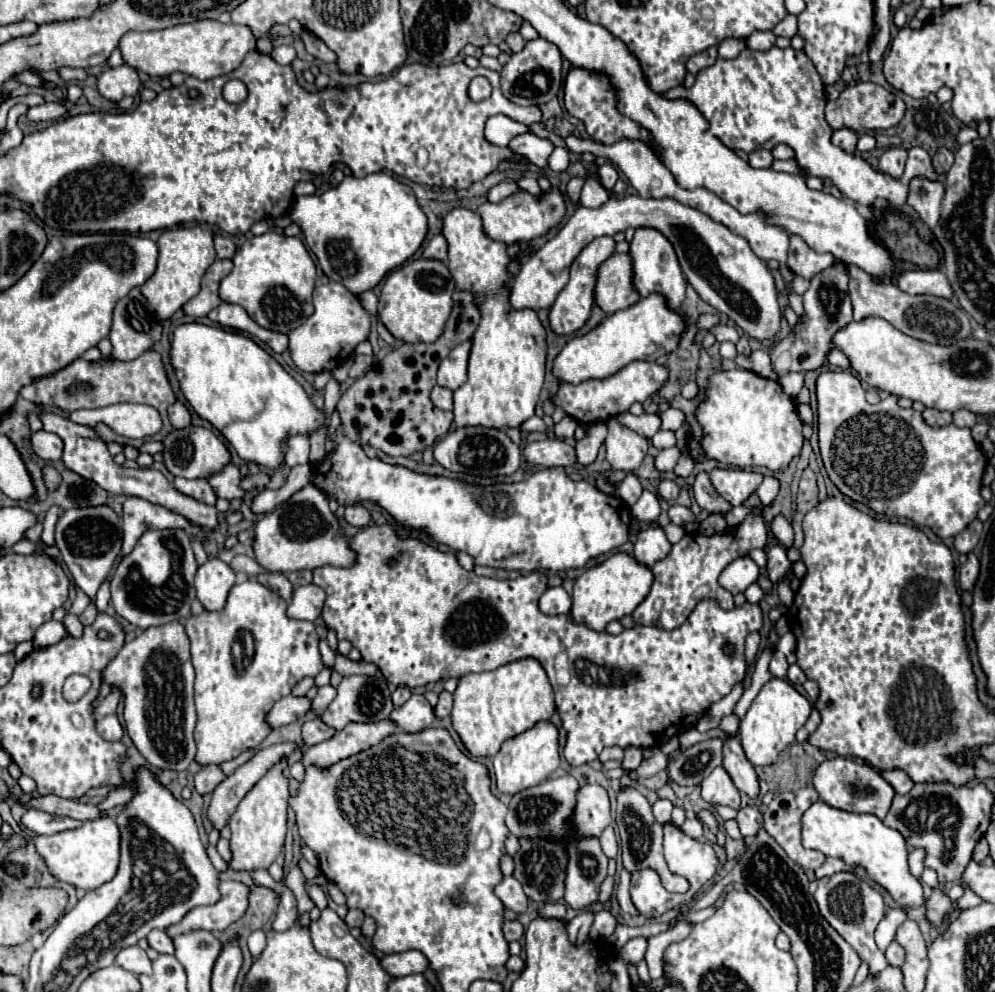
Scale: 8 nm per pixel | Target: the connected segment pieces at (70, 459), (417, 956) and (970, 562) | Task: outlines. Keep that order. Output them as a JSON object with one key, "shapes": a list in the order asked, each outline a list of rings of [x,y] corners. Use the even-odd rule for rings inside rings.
{"shapes":[[[[41,414],[43,426],[47,432],[55,432],[59,438],[63,438],[65,442],[65,450],[63,450],[63,462],[69,470],[81,474],[83,478],[89,478],[93,482],[97,482],[103,490],[111,492],[111,494],[123,494],[123,496],[137,496],[137,498],[145,498],[153,504],[159,504],[167,510],[173,510],[175,514],[181,514],[183,518],[187,518],[189,522],[193,522],[193,526],[199,526],[203,532],[213,532],[219,530],[219,512],[215,506],[205,506],[201,502],[197,502],[195,498],[189,498],[185,494],[181,494],[171,482],[167,482],[167,478],[159,472],[149,468],[149,472],[143,472],[143,468],[123,468],[117,466],[111,458],[111,454],[107,452],[107,446],[95,436],[93,428],[81,426],[81,424],[73,424],[67,418],[61,418],[57,414]]],[[[407,950],[407,952],[399,952],[399,954],[387,954],[379,962],[381,962],[383,970],[387,974],[391,974],[391,976],[419,974],[419,972],[425,972],[425,968],[429,966],[427,958],[417,950]]],[[[974,553],[967,554],[967,562],[959,568],[959,586],[961,592],[973,592],[979,574],[979,558]]]]}

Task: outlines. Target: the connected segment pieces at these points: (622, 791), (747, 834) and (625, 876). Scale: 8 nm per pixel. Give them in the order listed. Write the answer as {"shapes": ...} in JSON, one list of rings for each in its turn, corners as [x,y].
{"shapes":[[[[623,786],[617,792],[617,808],[615,808],[615,822],[621,834],[621,850],[623,850],[623,866],[633,872],[633,870],[641,870],[641,868],[653,868],[657,870],[657,874],[661,876],[663,886],[669,892],[687,892],[689,890],[689,882],[687,878],[681,878],[679,874],[673,874],[663,858],[663,826],[657,826],[657,820],[653,818],[653,810],[651,804],[647,802],[647,798],[635,790],[633,786]]],[[[745,806],[745,808],[739,808],[739,812],[737,812],[737,824],[741,828],[743,838],[753,838],[757,834],[757,830],[763,826],[763,816],[757,808]]],[[[621,870],[615,894],[617,894],[619,906],[621,906],[623,912],[629,912],[631,916],[639,916],[639,910],[635,908],[635,904],[631,902],[631,896],[629,896],[629,872],[627,870]]]]}

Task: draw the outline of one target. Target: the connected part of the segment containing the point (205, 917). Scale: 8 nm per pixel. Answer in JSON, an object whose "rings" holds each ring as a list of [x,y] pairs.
{"rings":[[[219,882],[221,900],[213,906],[197,906],[185,918],[165,928],[167,936],[189,934],[189,930],[225,930],[247,910],[249,888],[243,882]]]}

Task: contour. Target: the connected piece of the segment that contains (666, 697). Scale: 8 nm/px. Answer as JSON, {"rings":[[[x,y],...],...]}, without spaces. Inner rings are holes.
{"rings":[[[387,522],[363,528],[351,538],[351,548],[357,552],[357,562],[351,568],[323,566],[313,570],[313,584],[327,594],[321,616],[325,624],[337,632],[339,640],[347,638],[359,648],[363,660],[373,662],[389,684],[407,688],[423,688],[439,678],[463,678],[471,672],[495,670],[513,660],[535,658],[551,680],[561,728],[567,732],[563,756],[571,766],[597,760],[605,746],[659,748],[667,738],[693,728],[711,704],[721,700],[743,680],[745,638],[763,624],[763,614],[757,604],[745,602],[739,608],[723,610],[715,600],[701,600],[687,622],[675,630],[637,624],[613,636],[575,624],[571,614],[541,614],[537,602],[547,590],[547,576],[543,572],[523,574],[515,580],[475,576],[459,564],[453,552],[441,552],[421,538],[401,538]],[[391,558],[397,558],[395,566],[387,564]],[[725,642],[735,644],[735,656],[729,658],[723,654]],[[559,652],[569,656],[571,680],[567,686],[559,686],[555,680],[553,660]]]}

